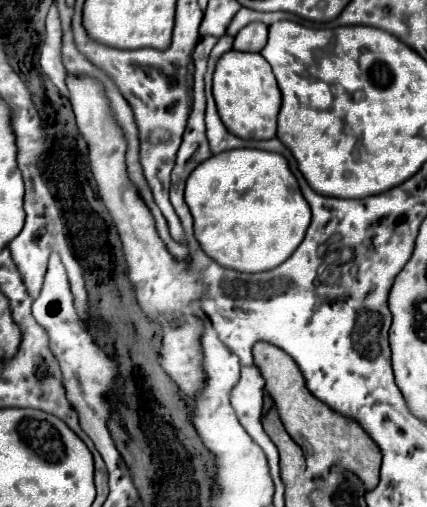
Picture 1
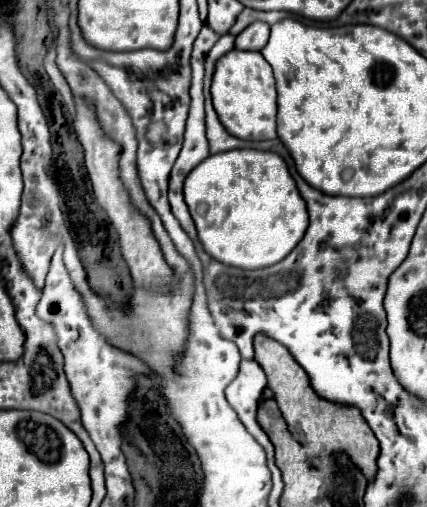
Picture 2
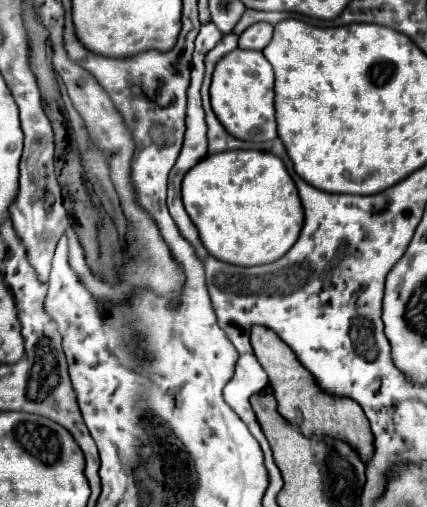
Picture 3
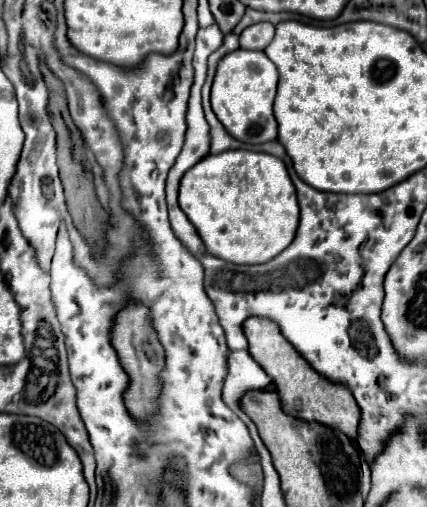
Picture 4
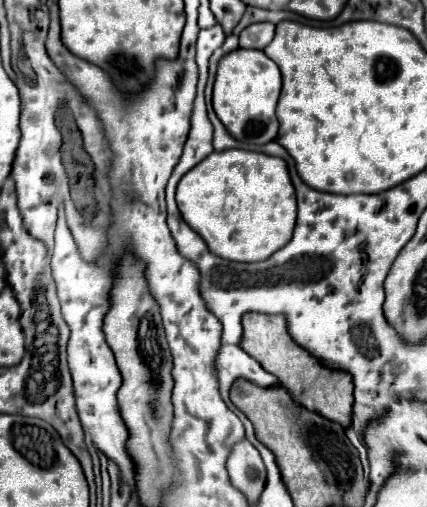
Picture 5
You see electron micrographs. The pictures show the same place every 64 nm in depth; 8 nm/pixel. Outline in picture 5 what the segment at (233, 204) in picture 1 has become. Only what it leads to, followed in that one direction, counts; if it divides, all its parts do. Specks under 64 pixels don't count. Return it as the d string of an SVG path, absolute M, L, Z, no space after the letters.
M248 150L212 152L196 164L178 184L176 202L182 218L208 244L210 252L232 262L260 262L268 260L284 244L290 242L296 226L296 194L290 182L286 162L276 156Z

